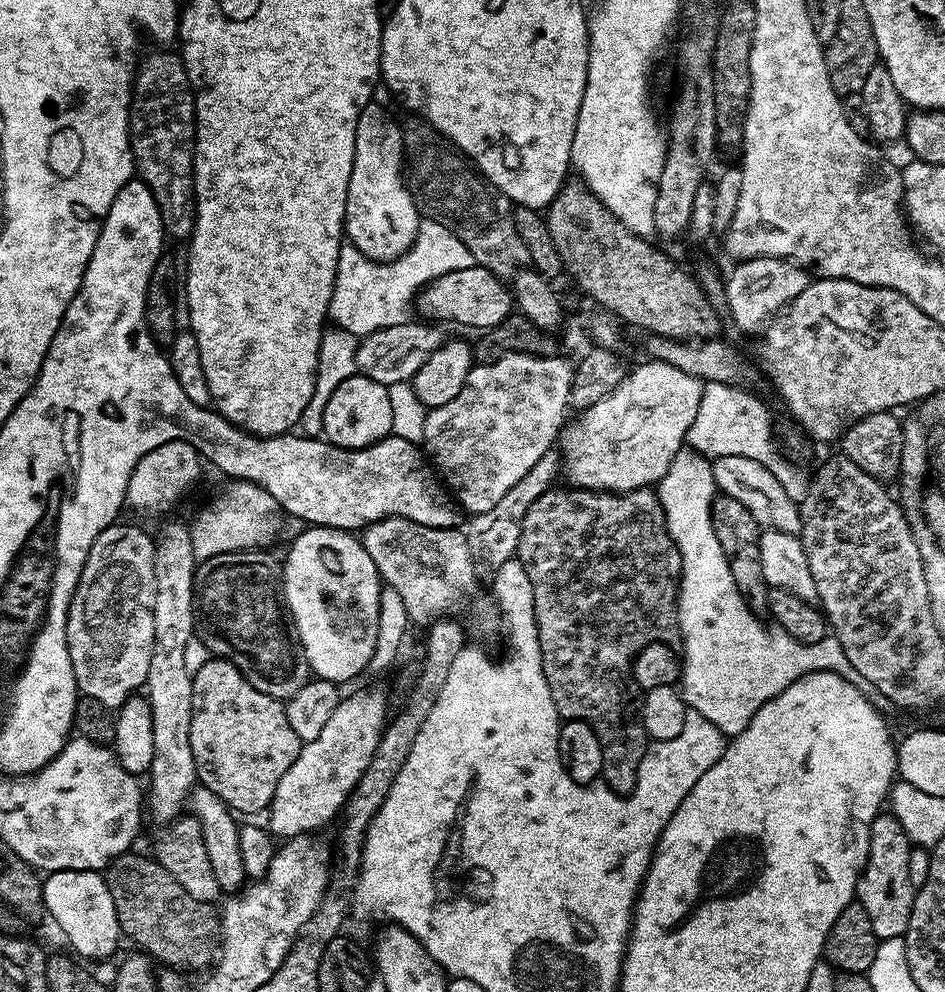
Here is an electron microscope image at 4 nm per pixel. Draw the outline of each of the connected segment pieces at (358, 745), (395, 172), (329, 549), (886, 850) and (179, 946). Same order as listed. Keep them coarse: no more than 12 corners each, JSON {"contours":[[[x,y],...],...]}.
{"contours":[[[378,689],[345,695],[266,812],[276,838],[337,819],[389,720]],[[379,102],[358,114],[344,235],[396,260],[422,223],[404,133]],[[308,526],[282,600],[319,679],[367,669],[382,581],[351,531]],[[891,814],[868,828],[855,899],[877,941],[903,937],[914,845]],[[153,857],[105,869],[118,926],[172,970],[207,969],[218,912]]]}

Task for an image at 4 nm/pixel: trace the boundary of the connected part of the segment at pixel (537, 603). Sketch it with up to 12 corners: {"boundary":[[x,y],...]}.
{"boundary":[[553,486],[520,520],[561,721],[636,791],[632,662],[681,643],[652,488]]}

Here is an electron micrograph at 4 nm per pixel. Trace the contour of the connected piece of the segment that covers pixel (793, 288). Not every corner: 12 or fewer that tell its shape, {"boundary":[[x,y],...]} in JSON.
{"boundary":[[759,256],[727,277],[728,312],[755,333],[810,283],[799,264]]}

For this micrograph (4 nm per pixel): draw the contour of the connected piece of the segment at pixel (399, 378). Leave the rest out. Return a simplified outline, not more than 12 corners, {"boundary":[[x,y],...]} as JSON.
{"boundary":[[432,322],[367,333],[357,373],[379,384],[411,381],[443,346]]}

